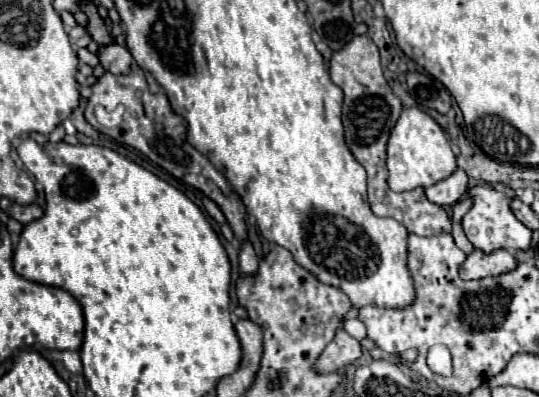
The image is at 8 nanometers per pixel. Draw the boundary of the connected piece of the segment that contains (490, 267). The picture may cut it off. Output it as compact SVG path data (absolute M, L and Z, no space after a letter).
M473 250L465 262L459 268L459 276L463 280L477 280L493 274L501 274L505 270L513 270L517 266L515 256L509 254L507 250L493 250L485 254L483 250Z

